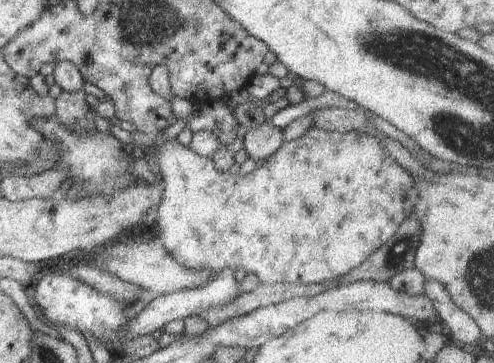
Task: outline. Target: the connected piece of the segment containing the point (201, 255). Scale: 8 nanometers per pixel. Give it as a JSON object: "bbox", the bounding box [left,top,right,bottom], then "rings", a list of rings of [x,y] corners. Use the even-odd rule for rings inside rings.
{"bbox":[152,127,417,286],"rings":[[[311,127],[301,138],[283,143],[280,150],[269,156],[263,166],[253,170],[250,174],[233,174],[231,172],[217,172],[215,164],[210,159],[199,156],[197,152],[179,144],[176,138],[167,138],[161,131],[155,136],[155,144],[152,147],[157,154],[156,164],[160,169],[160,178],[165,182],[163,200],[155,210],[152,224],[157,224],[157,242],[183,266],[193,270],[211,270],[215,274],[221,274],[223,270],[236,272],[244,269],[247,274],[254,274],[261,284],[275,286],[275,284],[315,285],[325,284],[331,280],[337,280],[357,269],[375,250],[379,250],[385,242],[393,238],[398,227],[413,215],[413,208],[417,202],[417,190],[413,176],[402,168],[389,154],[375,137],[360,132],[327,132],[319,128]]]}

